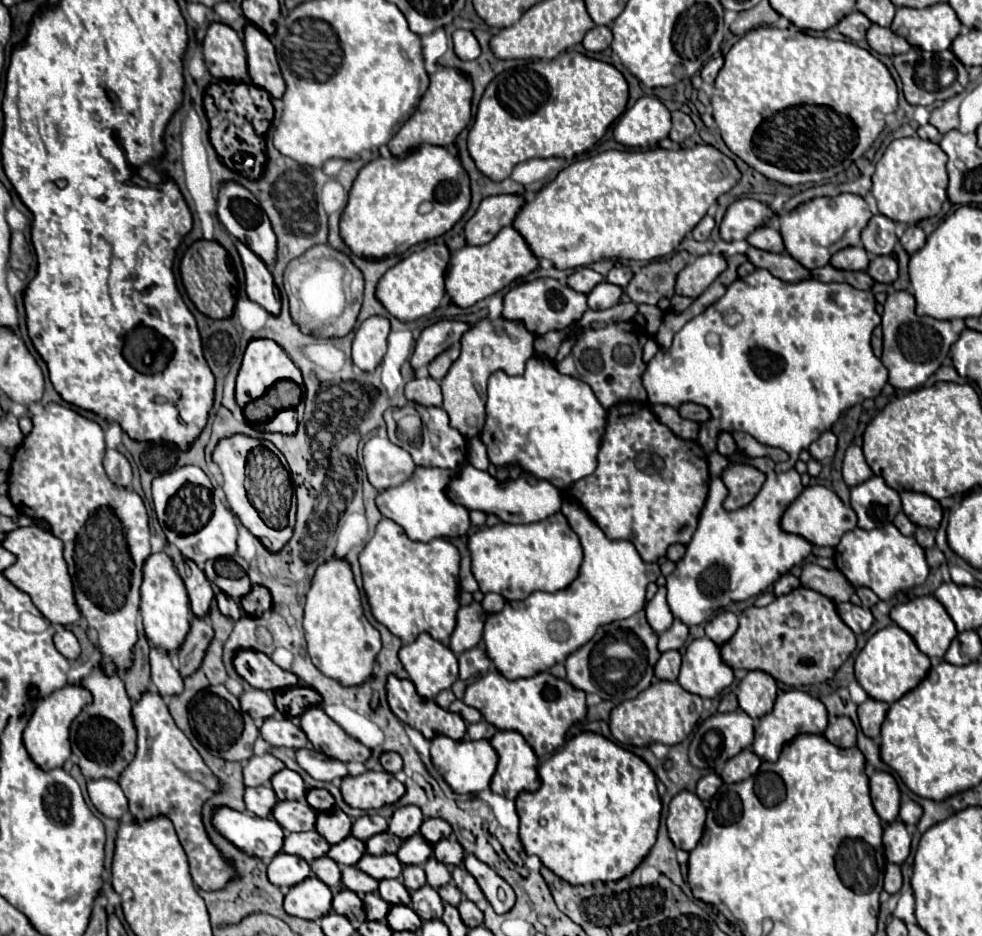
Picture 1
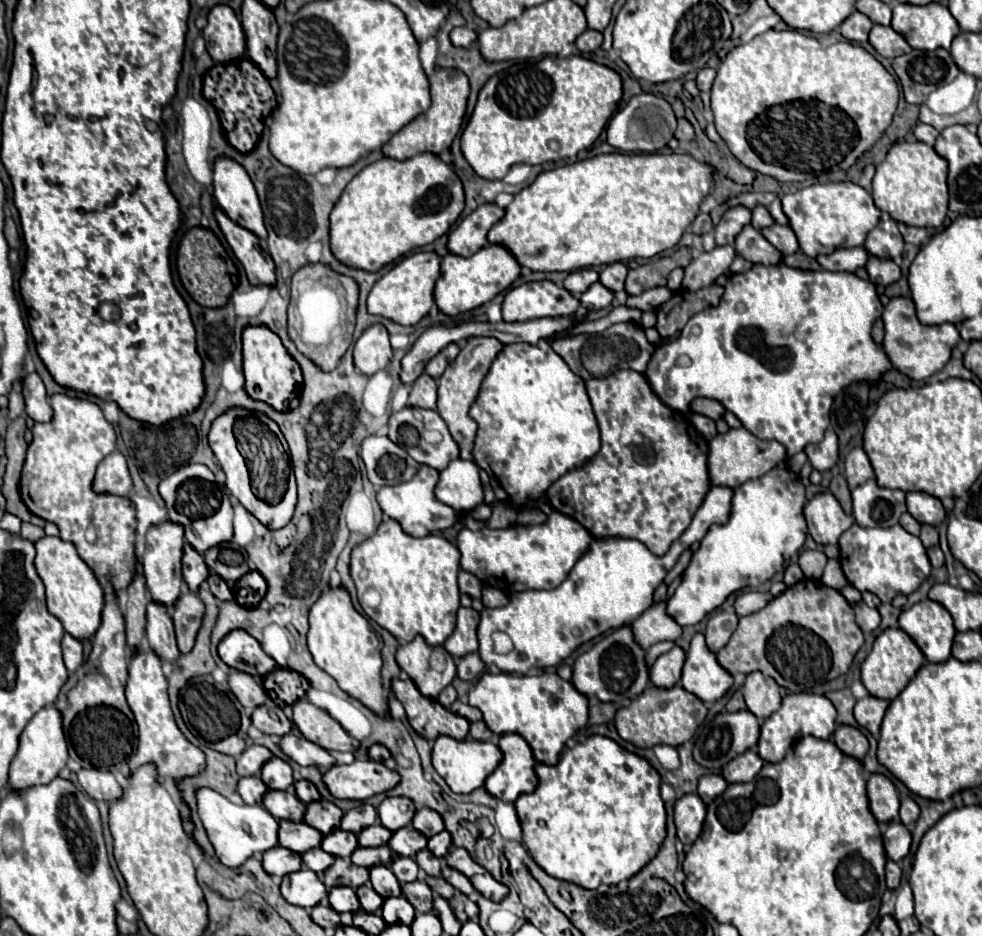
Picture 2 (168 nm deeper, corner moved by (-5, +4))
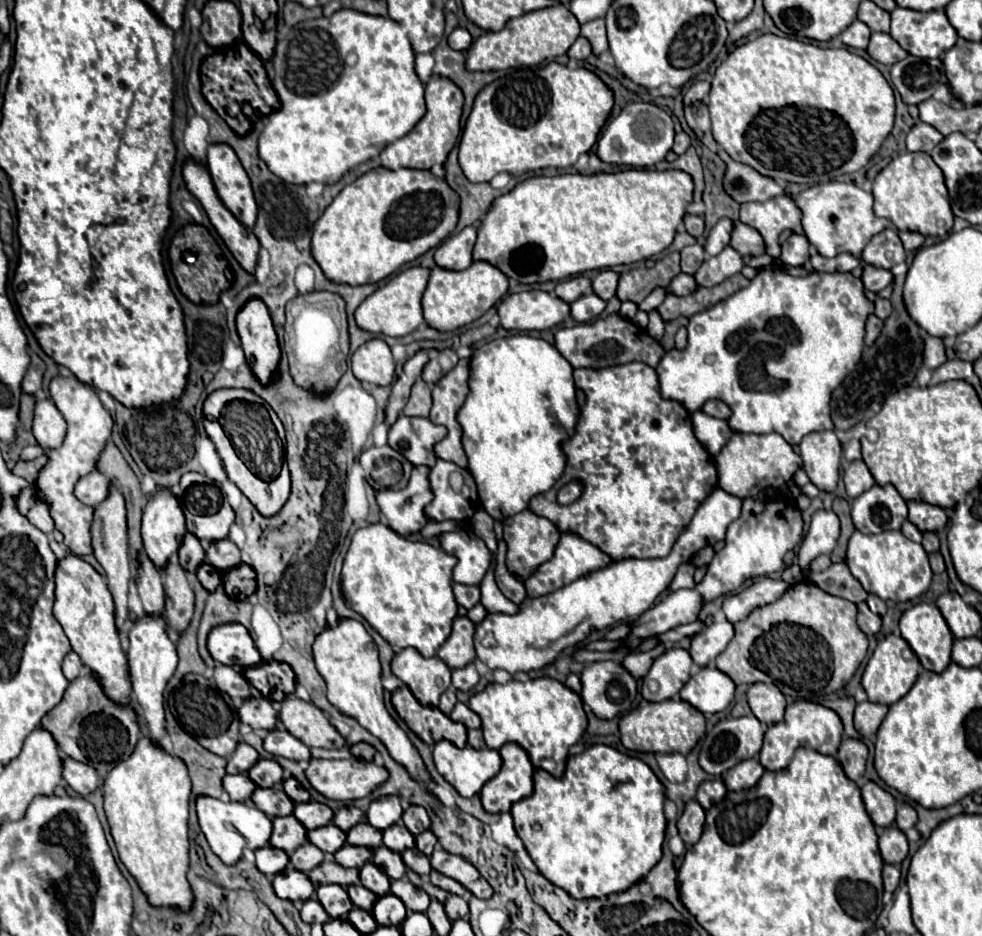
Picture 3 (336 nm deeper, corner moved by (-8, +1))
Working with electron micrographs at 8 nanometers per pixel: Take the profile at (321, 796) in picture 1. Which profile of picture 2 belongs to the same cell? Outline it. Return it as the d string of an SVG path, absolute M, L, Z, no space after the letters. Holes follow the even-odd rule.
M299 780L295 782L295 790L297 790L297 796L303 800L303 802L315 802L315 800L321 800L321 794L319 790L315 788L315 784L311 784L309 780Z

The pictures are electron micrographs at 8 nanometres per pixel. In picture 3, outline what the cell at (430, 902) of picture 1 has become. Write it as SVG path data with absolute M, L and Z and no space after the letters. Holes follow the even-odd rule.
M402 877L402 879L392 881L392 883L390 883L390 891L392 891L392 895L396 895L410 911L422 911L422 913L424 913L424 911L428 909L430 897L428 897L422 889L414 887L408 877Z

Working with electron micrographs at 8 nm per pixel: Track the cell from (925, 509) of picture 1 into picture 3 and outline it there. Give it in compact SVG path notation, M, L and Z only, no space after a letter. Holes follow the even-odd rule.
M908 501L908 519L920 531L942 531L948 523L948 517L942 507L922 501Z

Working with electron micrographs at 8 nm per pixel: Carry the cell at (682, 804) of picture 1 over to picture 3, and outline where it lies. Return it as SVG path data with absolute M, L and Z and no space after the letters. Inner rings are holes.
M692 799L686 803L684 813L678 819L678 831L686 847L692 847L696 839L700 839L702 825L704 825L704 809L700 807L700 803L696 803L696 799Z

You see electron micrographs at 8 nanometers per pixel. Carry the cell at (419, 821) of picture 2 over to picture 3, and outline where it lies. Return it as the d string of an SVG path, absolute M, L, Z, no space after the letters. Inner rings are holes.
M410 805L404 813L402 813L402 821L406 825L406 829L412 833L412 835L418 835L422 831L428 831L430 827L430 819L424 811L424 807L416 807L416 805Z

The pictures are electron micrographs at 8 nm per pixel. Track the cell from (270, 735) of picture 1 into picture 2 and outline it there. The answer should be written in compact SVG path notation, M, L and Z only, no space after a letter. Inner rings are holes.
M273 702L263 704L261 708L255 708L251 720L253 720L255 728L259 728L265 734L273 734L273 736L285 736L293 730L293 722Z

